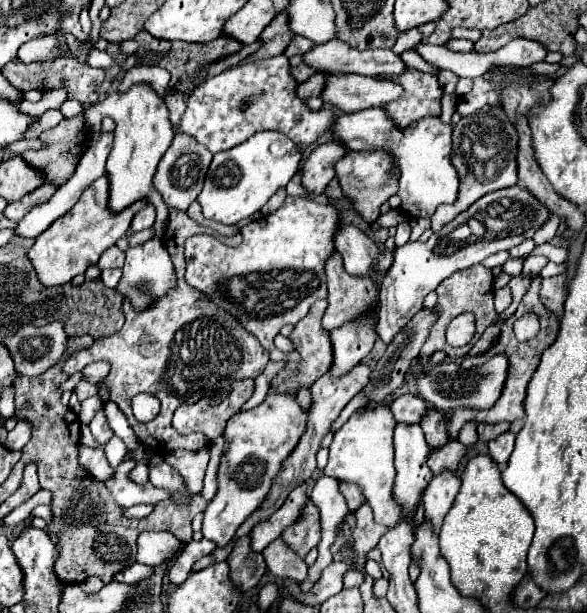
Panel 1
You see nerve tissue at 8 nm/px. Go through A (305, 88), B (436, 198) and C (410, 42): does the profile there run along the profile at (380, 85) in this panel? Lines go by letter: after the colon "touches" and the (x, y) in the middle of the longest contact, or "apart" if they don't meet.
A: touches (323, 88)
B: touches (360, 110)
C: apart

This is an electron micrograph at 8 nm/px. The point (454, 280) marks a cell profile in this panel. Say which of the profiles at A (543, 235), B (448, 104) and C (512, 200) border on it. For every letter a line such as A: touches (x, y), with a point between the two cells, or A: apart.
A: apart
B: apart
C: touches (455, 272)

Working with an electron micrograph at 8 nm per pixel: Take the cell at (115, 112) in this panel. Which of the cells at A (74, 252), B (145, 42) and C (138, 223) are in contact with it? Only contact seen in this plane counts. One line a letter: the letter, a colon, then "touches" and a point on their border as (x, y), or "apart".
A: touches (122, 208)
B: apart
C: touches (154, 213)

